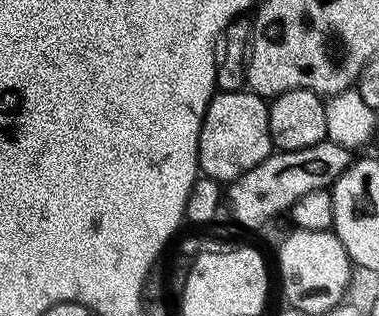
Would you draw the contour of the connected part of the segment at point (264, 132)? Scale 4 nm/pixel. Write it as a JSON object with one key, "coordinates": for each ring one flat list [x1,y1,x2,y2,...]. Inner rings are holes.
{"coordinates":[[252,91,214,92,209,100,197,144,197,163,206,177,222,183,238,181,251,167,274,152,269,126,269,101]]}

